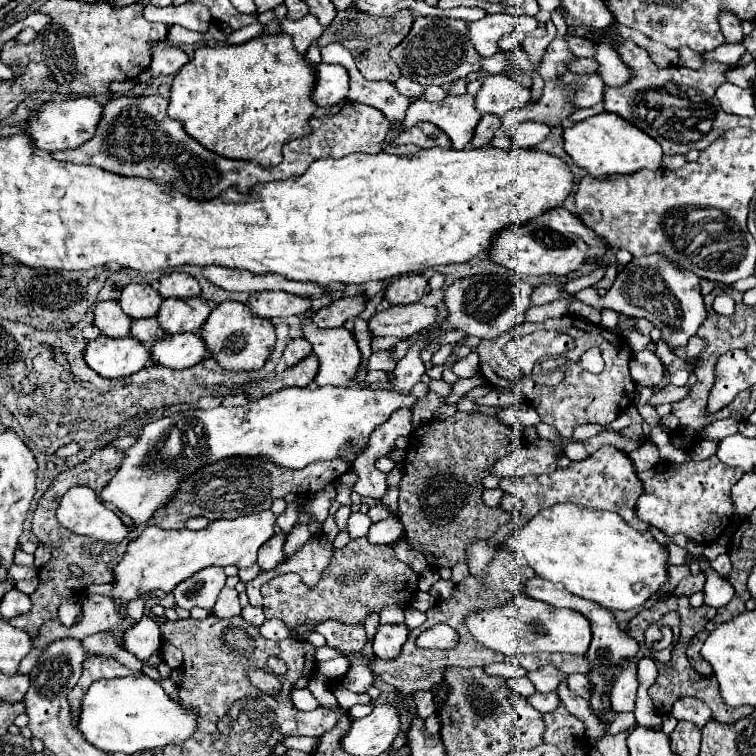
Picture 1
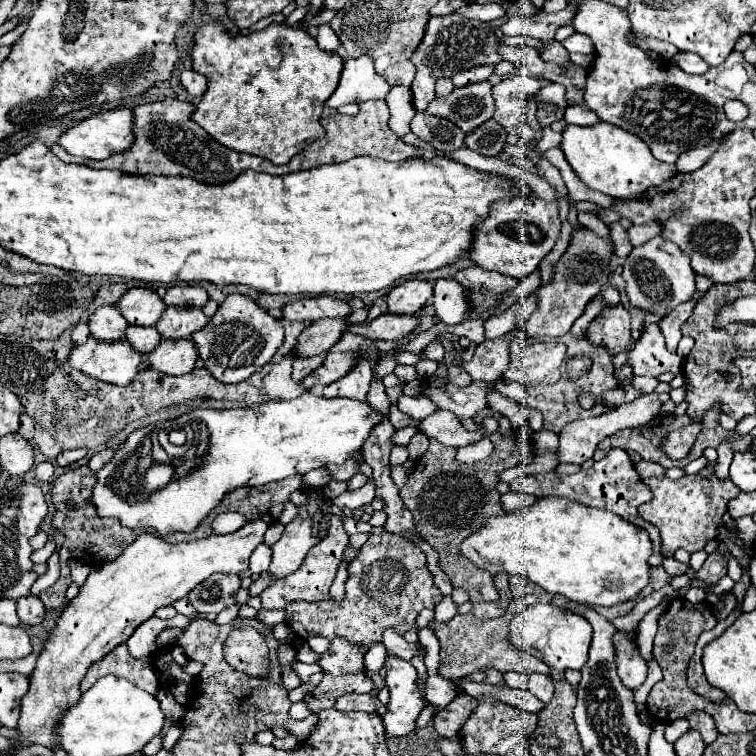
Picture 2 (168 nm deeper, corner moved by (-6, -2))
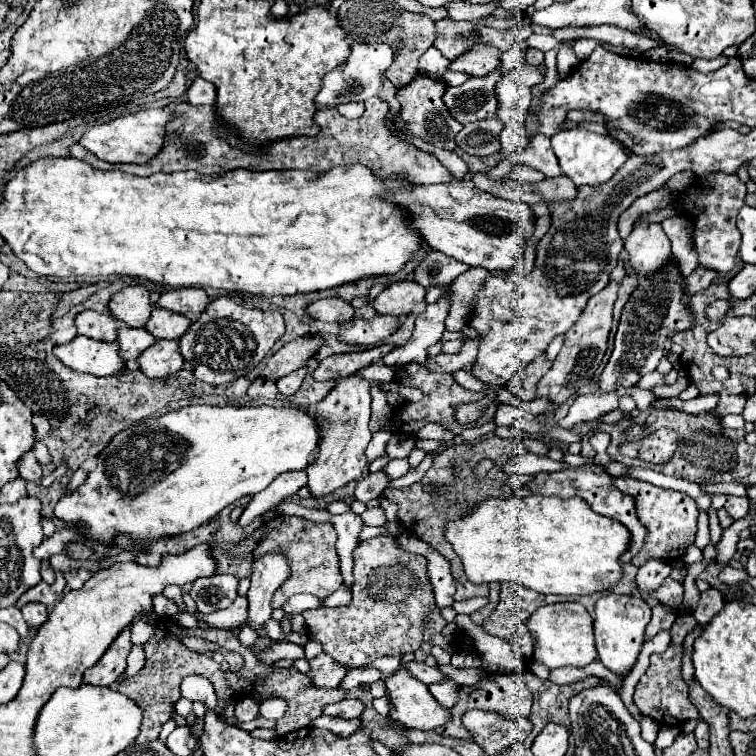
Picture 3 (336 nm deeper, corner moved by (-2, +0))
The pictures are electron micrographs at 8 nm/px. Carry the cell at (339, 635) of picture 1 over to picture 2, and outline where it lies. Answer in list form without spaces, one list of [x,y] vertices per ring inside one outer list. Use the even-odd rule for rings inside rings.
[[[336,637],[330,643],[330,649],[318,659],[318,665],[324,673],[330,675],[346,675],[346,673],[360,673],[364,671],[364,649],[354,647],[342,637]]]

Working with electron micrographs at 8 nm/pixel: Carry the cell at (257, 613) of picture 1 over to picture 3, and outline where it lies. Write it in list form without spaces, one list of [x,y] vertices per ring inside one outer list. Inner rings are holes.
[[[294,595],[294,597],[290,597],[290,601],[284,603],[282,609],[286,615],[290,615],[290,613],[302,613],[312,607],[322,607],[322,599],[318,599],[314,595]]]

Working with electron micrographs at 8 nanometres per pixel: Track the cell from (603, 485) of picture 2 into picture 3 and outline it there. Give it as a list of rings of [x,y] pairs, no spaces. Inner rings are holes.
[[[586,463],[580,467],[568,467],[556,473],[538,473],[532,477],[532,481],[528,481],[528,489],[532,493],[540,493],[540,495],[558,495],[558,497],[582,497],[588,505],[592,505],[592,509],[604,517],[612,517],[616,521],[620,521],[622,525],[626,525],[632,533],[632,547],[630,551],[626,551],[622,555],[622,563],[628,563],[634,553],[638,553],[644,547],[644,539],[646,539],[646,527],[638,521],[636,517],[636,505],[634,505],[634,497],[622,493],[620,489],[616,489],[614,485],[614,477],[604,469],[604,465],[600,463]]]

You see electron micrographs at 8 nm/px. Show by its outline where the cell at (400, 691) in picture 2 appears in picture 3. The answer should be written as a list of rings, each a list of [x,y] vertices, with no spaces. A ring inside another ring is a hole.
[[[406,653],[400,657],[400,669],[394,671],[392,675],[384,677],[384,683],[386,683],[386,695],[388,695],[388,701],[390,701],[390,719],[408,727],[408,729],[436,729],[440,725],[444,725],[448,719],[450,719],[450,711],[448,709],[440,709],[440,705],[436,703],[436,699],[430,695],[428,687],[418,681],[416,677],[410,675],[410,671],[406,669],[406,663],[410,663],[414,659],[412,653]]]

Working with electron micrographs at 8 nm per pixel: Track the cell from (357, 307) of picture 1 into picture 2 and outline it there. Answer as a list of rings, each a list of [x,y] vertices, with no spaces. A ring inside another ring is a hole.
[[[346,319],[314,321],[300,333],[298,343],[292,349],[292,355],[306,359],[328,351],[340,339],[340,333],[346,329],[346,325],[348,325]]]

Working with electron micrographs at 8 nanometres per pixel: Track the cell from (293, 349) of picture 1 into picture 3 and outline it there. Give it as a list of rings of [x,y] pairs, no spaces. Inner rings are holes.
[[[300,367],[300,369],[292,371],[290,375],[286,375],[286,377],[278,379],[278,381],[276,381],[276,385],[278,385],[280,393],[284,393],[284,395],[292,395],[292,393],[296,393],[296,391],[300,389],[302,379],[304,379],[304,375],[306,375],[306,373],[308,373],[308,369],[306,369],[306,367]]]

